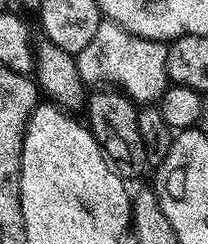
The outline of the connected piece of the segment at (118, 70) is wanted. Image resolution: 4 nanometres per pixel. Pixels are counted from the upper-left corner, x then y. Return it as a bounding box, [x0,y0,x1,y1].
[75,18,170,105]

